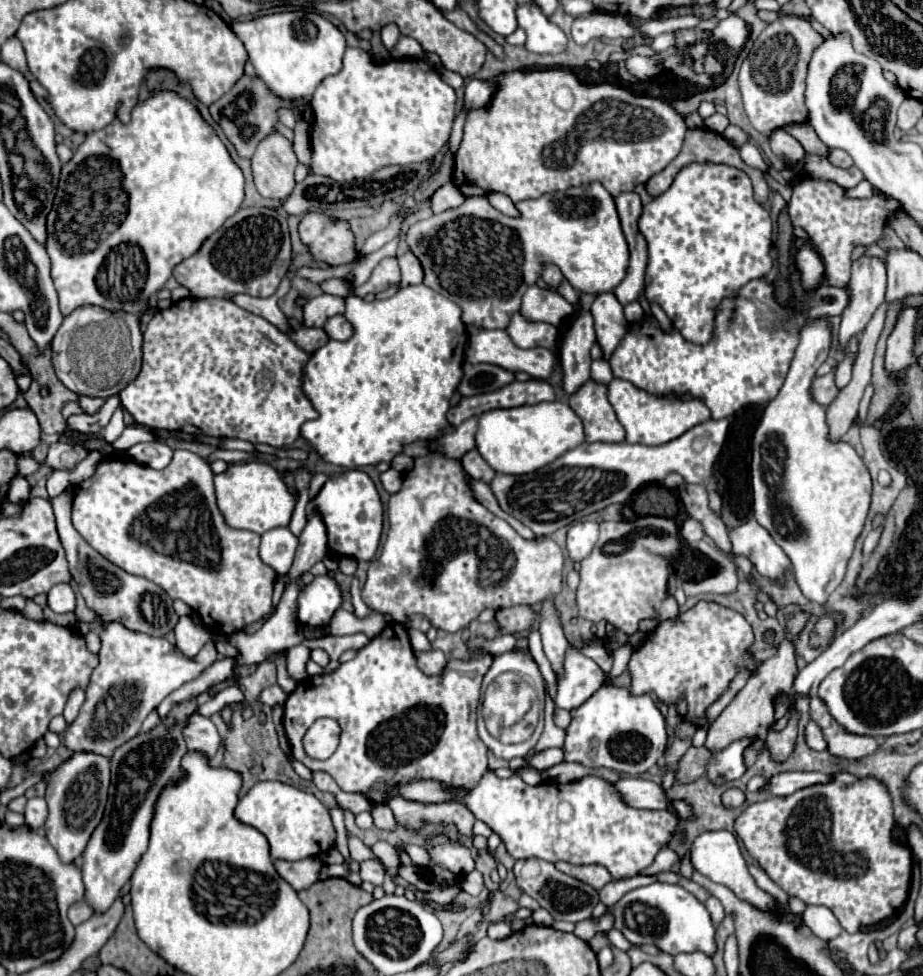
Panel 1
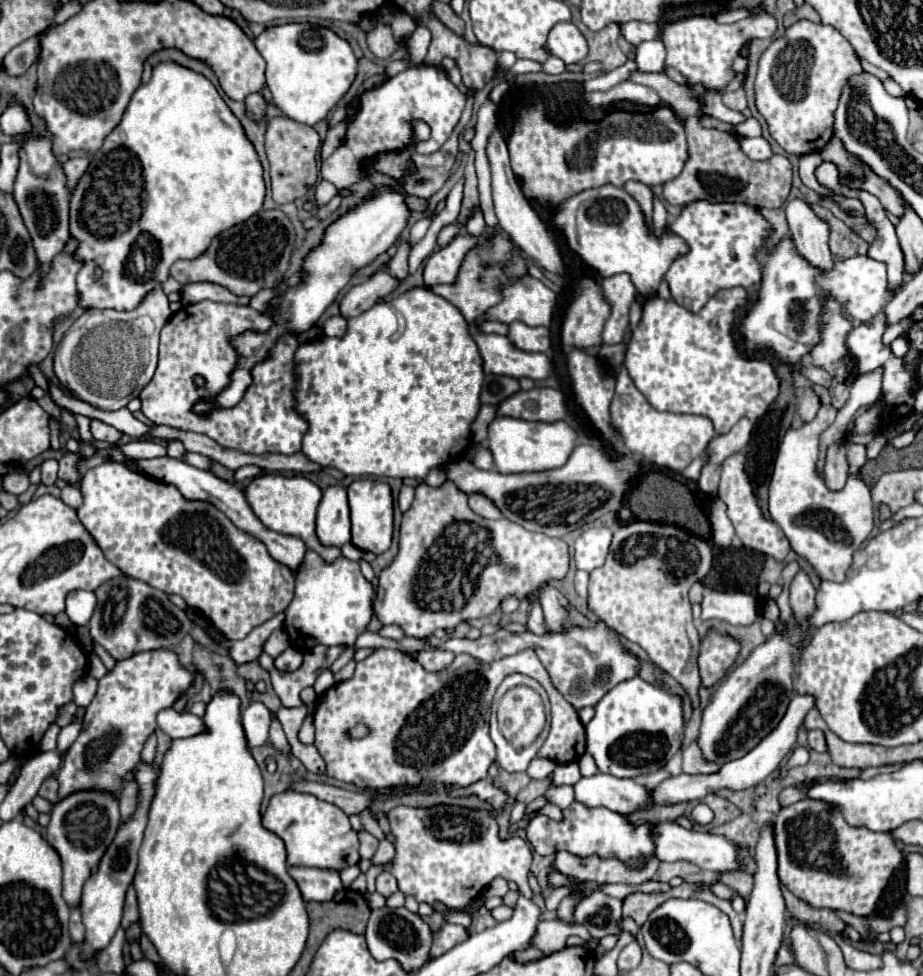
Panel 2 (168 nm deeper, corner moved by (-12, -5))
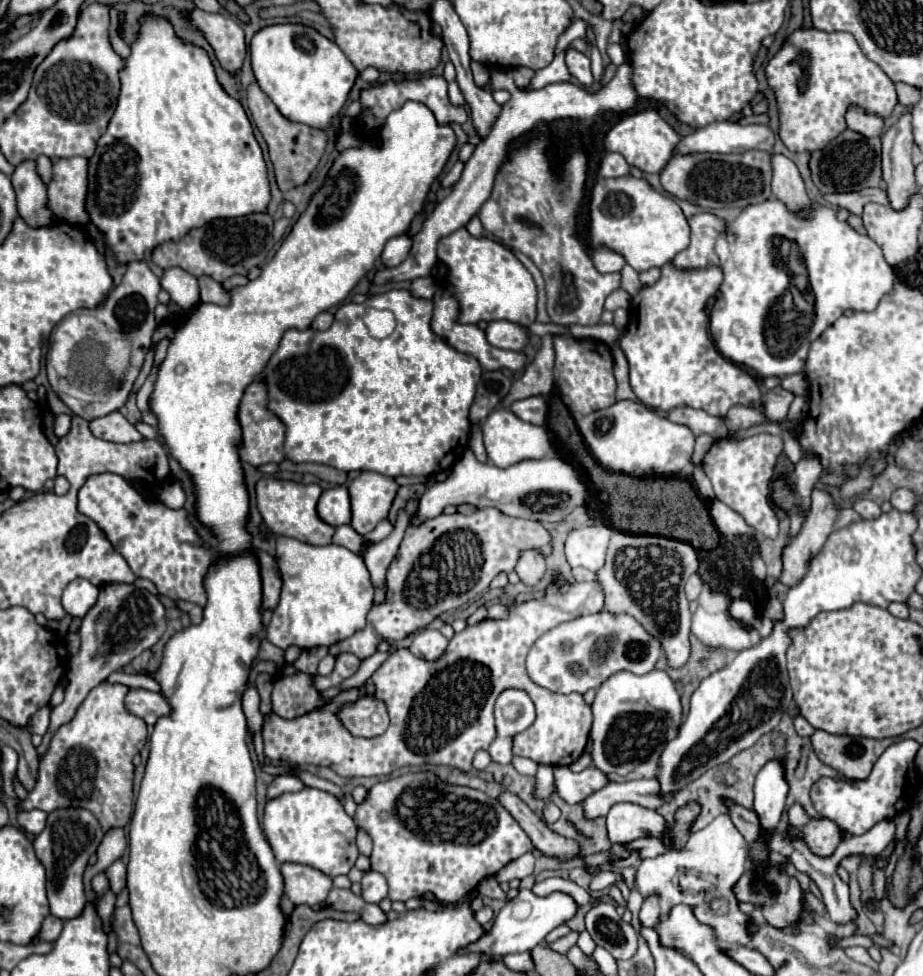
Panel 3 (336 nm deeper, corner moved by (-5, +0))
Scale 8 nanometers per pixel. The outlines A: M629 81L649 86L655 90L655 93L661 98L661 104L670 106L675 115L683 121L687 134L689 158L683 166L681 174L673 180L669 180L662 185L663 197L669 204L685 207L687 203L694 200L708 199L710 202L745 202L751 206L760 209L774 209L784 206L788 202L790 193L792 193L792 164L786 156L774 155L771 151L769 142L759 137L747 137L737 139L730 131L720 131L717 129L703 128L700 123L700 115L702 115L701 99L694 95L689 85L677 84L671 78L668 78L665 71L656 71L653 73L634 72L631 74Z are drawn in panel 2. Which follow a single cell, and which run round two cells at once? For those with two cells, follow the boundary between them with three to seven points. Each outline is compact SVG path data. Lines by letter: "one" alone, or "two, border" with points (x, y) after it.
A: two, border (739, 139), (738, 144), (740, 148), (752, 159), (763, 160), (771, 157), (773, 154)

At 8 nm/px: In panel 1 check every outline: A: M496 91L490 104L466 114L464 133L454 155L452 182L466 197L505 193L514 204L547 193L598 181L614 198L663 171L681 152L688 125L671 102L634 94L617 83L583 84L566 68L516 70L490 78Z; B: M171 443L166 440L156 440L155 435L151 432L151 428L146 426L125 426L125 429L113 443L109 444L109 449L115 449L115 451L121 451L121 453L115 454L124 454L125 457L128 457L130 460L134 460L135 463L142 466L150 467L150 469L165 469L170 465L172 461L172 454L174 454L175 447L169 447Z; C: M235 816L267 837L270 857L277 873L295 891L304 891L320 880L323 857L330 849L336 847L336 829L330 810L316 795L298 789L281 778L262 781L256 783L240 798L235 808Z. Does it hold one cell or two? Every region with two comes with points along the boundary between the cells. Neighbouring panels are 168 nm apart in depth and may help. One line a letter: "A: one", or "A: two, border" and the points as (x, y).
A: one
B: two, border (155, 440), (137, 442), (124, 454)
C: two, border (322, 857), (308, 856), (298, 860), (278, 858), (273, 861)

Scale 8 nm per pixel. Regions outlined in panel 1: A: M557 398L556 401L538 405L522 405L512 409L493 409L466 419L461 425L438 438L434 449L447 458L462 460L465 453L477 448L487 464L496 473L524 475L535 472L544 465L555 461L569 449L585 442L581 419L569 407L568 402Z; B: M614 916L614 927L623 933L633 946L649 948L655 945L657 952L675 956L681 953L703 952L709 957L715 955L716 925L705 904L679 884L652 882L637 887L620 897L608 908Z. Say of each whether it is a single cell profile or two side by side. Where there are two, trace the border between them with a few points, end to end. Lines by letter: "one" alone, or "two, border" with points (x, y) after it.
A: two, border (478, 416), (474, 435), (476, 447)
B: one

